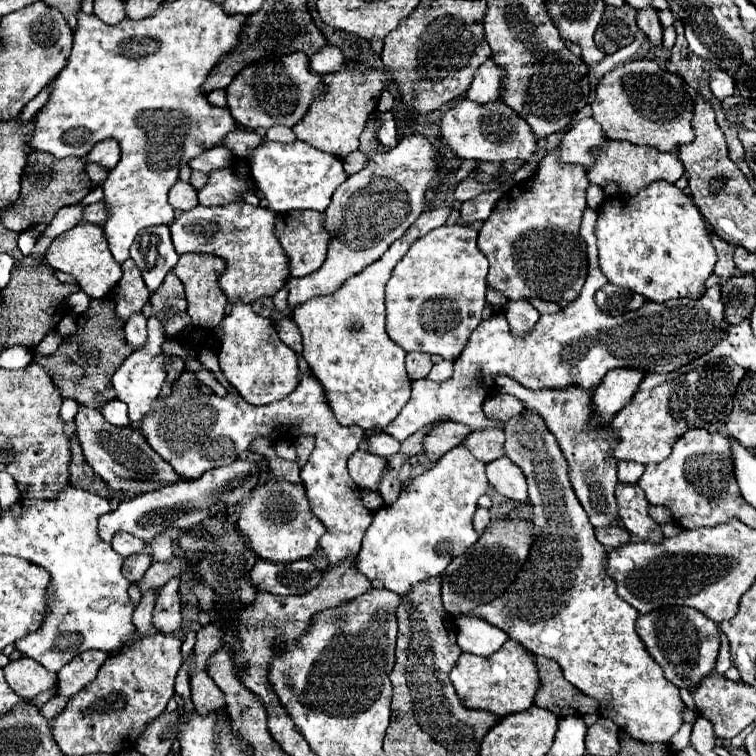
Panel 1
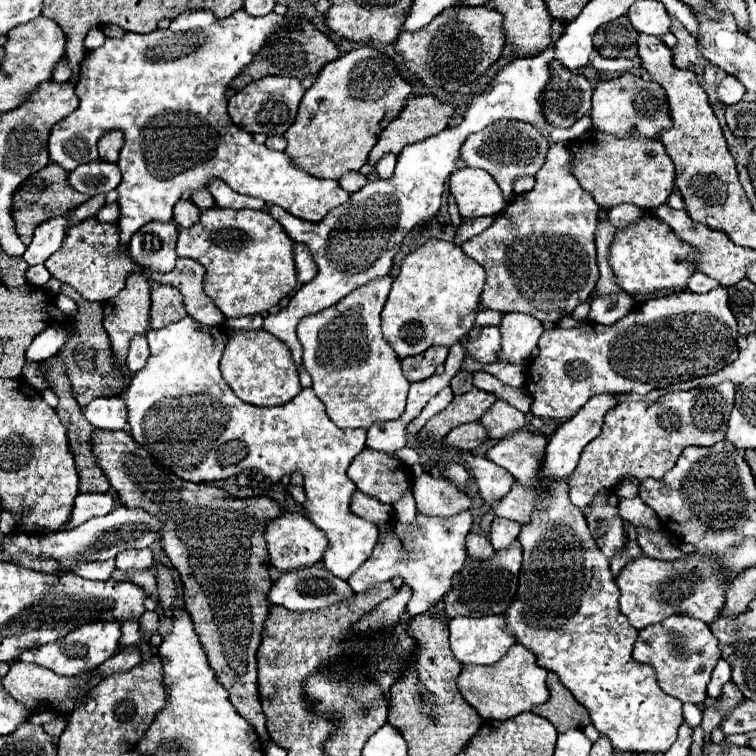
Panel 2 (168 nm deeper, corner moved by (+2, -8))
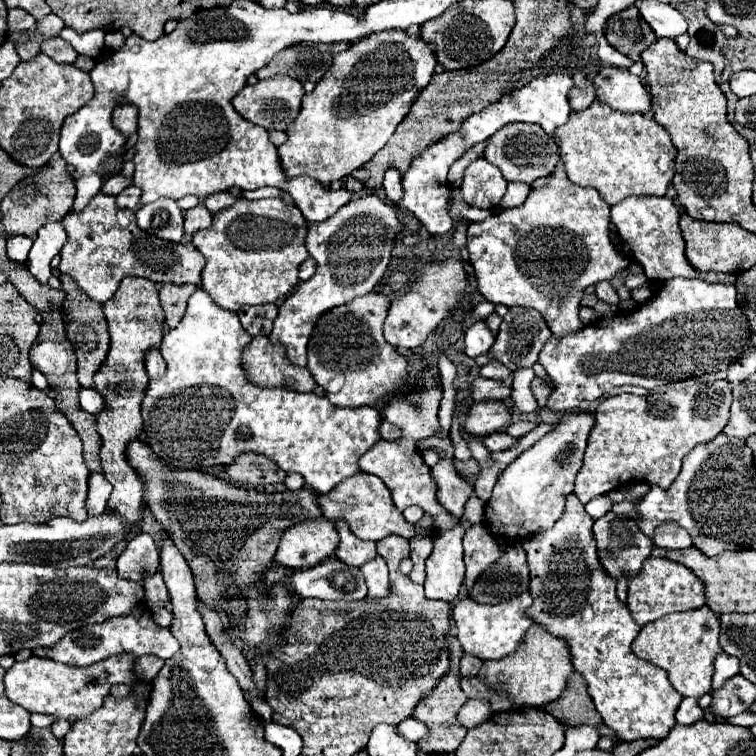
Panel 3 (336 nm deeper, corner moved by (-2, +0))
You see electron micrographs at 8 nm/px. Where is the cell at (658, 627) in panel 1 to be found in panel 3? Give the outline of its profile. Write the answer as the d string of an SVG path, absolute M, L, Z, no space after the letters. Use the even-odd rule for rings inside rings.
M702 606L698 610L674 612L642 626L638 638L632 642L632 650L642 660L648 660L664 668L668 672L670 684L682 696L700 698L710 692L712 674L714 674L714 658L722 652L718 644L718 632L720 632L718 616L708 606Z

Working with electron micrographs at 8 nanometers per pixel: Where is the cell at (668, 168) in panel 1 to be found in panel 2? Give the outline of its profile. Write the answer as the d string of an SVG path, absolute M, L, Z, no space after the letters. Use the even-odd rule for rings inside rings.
M590 128L580 138L568 142L572 154L570 174L578 178L580 186L594 196L600 208L612 208L622 202L636 204L640 208L656 208L664 204L674 190L674 164L666 154L660 140L642 138L638 132L628 138Z

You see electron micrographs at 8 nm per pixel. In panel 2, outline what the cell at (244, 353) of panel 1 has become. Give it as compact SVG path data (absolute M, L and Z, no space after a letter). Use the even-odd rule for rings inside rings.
M232 328L228 332L228 346L222 354L222 376L234 394L254 406L280 406L290 402L300 390L298 370L290 358L290 350L276 336L270 336L266 330L258 332L236 332Z

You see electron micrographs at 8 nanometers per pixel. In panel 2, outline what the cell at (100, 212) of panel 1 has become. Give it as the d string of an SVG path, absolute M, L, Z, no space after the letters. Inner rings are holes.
M118 202L102 206L98 210L98 214L96 214L96 220L100 220L100 222L116 222L118 218L120 218L120 206L118 206Z

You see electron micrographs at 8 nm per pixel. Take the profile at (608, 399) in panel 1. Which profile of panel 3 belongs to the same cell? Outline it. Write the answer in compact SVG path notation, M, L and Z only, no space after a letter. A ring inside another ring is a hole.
M592 412L564 414L552 432L506 466L486 504L486 526L490 534L506 542L522 542L528 534L556 524L564 510L564 496L574 490L574 478L582 466L586 438L590 436L592 426Z

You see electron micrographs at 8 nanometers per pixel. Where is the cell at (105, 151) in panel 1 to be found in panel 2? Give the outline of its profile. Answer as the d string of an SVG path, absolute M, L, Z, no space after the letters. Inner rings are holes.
M120 130L106 132L98 142L100 158L106 162L118 162L118 154L120 154L122 146L124 146L124 134Z

